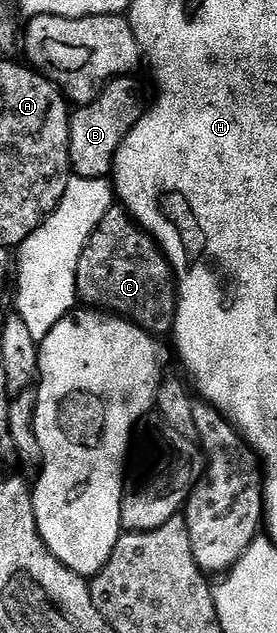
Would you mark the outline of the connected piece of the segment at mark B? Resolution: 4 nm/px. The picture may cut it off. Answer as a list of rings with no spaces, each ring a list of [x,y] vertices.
[[[120,76],[112,78],[106,86],[100,90],[99,95],[88,104],[80,106],[72,113],[71,131],[69,132],[69,156],[74,177],[77,178],[107,178],[112,173],[115,157],[129,132],[143,118],[145,102],[143,106],[143,90],[135,76]]]

